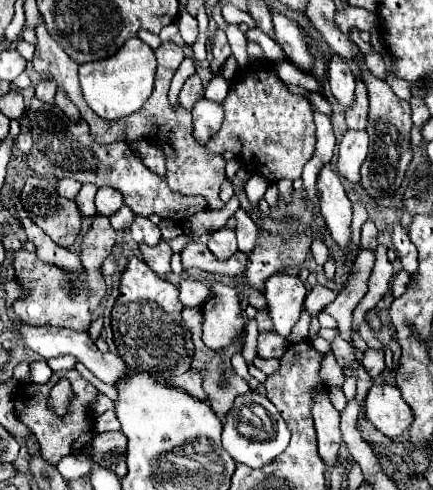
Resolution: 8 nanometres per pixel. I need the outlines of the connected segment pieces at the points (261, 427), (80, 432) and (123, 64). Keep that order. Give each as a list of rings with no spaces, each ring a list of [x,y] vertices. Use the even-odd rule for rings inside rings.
[[[248,391],[246,395],[242,395],[234,401],[230,415],[226,415],[226,423],[224,423],[224,431],[222,431],[222,447],[228,451],[228,455],[236,463],[242,463],[242,465],[248,465],[248,467],[254,467],[254,469],[264,467],[270,461],[274,461],[288,447],[288,441],[290,441],[290,429],[286,427],[278,409],[266,399],[264,393]],[[240,423],[254,425],[260,431],[260,439],[246,439],[244,435],[240,435],[240,431],[238,431]]]
[[[74,369],[72,371],[66,371],[64,377],[72,383],[72,391],[74,394],[69,405],[69,412],[64,417],[54,415],[54,411],[48,407],[48,383],[46,385],[34,385],[34,383],[22,385],[22,387],[18,387],[16,397],[14,397],[16,417],[38,437],[40,455],[50,465],[56,465],[64,455],[78,453],[86,445],[88,433],[92,429],[90,403],[98,395],[98,389],[92,383],[88,383],[78,371],[74,371]]]
[[[138,37],[126,41],[116,55],[80,65],[80,87],[90,109],[106,121],[124,119],[142,109],[142,105],[152,95],[152,83],[156,73],[156,57],[154,51],[140,41]]]

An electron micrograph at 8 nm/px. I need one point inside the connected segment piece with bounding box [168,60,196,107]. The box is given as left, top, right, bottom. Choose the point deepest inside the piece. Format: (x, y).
(187, 68)

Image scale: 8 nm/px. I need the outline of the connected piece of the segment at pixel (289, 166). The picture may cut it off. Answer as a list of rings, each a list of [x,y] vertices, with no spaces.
[[[270,61],[248,63],[240,77],[232,83],[224,103],[224,121],[212,139],[204,145],[206,151],[222,155],[230,151],[240,165],[252,175],[262,175],[268,183],[280,179],[300,179],[304,165],[310,161],[316,143],[316,125],[308,97],[294,95],[278,77],[276,65]]]

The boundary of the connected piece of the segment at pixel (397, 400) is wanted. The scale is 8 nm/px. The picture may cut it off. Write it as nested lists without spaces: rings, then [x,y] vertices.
[[[374,383],[364,399],[364,413],[372,425],[390,439],[408,431],[414,415],[400,397],[398,389],[388,383]]]

